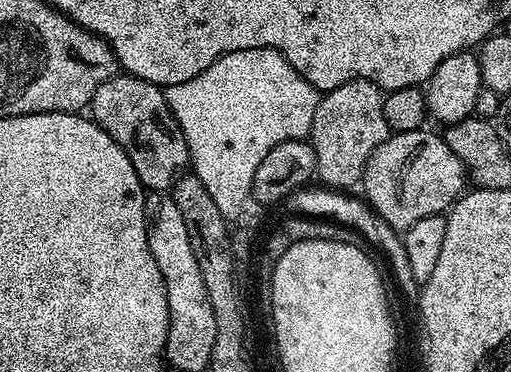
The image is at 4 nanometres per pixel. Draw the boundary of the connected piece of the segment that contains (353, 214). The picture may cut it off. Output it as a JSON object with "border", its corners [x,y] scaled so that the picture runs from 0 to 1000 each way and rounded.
{"border":[[[597,500],[589,508],[579,508],[558,543],[558,554],[566,559],[562,565],[575,578],[605,581],[616,589],[650,589],[656,599],[671,602],[679,613],[687,613],[706,629],[720,659],[726,656],[746,672],[761,694],[761,710],[787,790],[804,809],[804,817],[814,815],[824,769],[808,747],[808,726],[802,723],[800,694],[795,691],[787,632],[736,575],[732,562],[712,535],[705,530],[699,530],[699,535],[687,527],[691,522],[644,508],[636,500],[609,503]]]}

